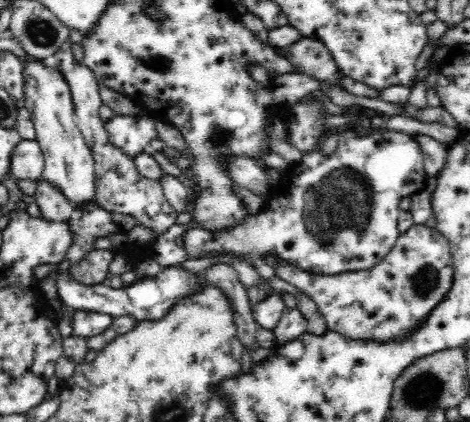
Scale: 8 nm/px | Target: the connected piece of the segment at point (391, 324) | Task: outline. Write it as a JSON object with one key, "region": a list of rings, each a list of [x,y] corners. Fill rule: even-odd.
{"region":[[[418,224],[397,239],[394,248],[386,254],[384,260],[366,270],[323,275],[306,272],[277,256],[265,258],[265,261],[273,268],[275,276],[282,278],[288,284],[293,284],[316,303],[328,329],[338,331],[350,339],[366,341],[391,341],[407,337],[420,324],[426,324],[424,320],[440,304],[453,283],[453,262],[449,241],[434,227]]]}

